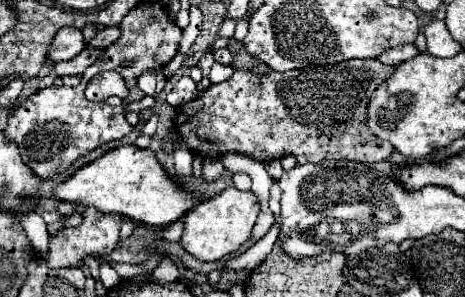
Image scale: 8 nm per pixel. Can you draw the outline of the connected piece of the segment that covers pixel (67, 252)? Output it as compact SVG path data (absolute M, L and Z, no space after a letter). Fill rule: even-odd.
M86 207L86 211L82 215L84 215L84 221L82 221L80 227L76 227L76 229L66 227L50 239L50 249L48 249L48 255L46 255L46 263L52 269L78 267L84 261L84 257L90 257L90 255L92 257L106 257L116 249L122 217L116 215L116 213L100 213L94 207Z

